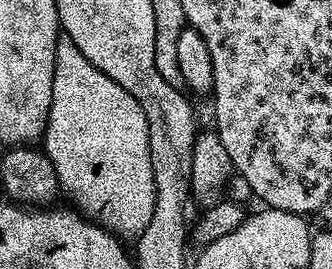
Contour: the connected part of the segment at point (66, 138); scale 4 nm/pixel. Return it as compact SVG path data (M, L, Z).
M63 34L56 39L56 65L54 66L50 118L42 137L42 147L44 153L50 158L50 162L54 162L54 174L58 174L61 193L65 197L68 195L72 199L70 201L71 207L79 212L81 216L87 216L93 224L98 224L100 227L105 228L107 232L111 232L112 235L119 236L121 241L124 242L135 241L136 237L142 234L142 230L146 230L146 226L150 226L150 218L154 218L156 187L154 186L154 170L150 158L150 134L148 133L146 114L142 110L138 98L134 98L134 94L122 90L122 86L118 86L118 82L114 82L114 78L102 74L102 70L98 70L98 66L94 66L90 62L90 58L86 58L86 54L82 54L82 50L78 50L78 46L74 46L74 38Z

